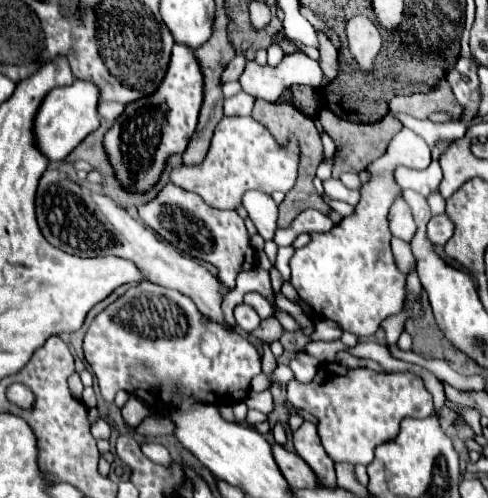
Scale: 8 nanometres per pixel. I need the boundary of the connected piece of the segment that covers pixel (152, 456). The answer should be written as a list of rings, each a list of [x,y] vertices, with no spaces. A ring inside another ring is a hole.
[[[143,442],[143,444],[141,444],[141,452],[143,452],[149,460],[153,460],[153,462],[157,462],[157,464],[163,464],[163,466],[169,466],[169,464],[171,464],[171,456],[169,456],[169,452],[167,452],[167,448],[165,448],[163,444]]]

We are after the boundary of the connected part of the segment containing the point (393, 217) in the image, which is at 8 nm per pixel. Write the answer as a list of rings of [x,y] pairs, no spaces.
[[[403,198],[395,200],[395,204],[391,206],[391,212],[389,212],[389,228],[391,228],[391,234],[399,240],[405,240],[405,242],[411,242],[415,232],[417,232],[417,226],[413,222],[413,216],[409,212],[409,206],[405,204]]]

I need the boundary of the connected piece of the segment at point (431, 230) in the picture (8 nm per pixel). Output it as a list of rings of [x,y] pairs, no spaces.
[[[443,214],[433,216],[427,224],[427,238],[433,246],[443,246],[453,236],[453,222]]]

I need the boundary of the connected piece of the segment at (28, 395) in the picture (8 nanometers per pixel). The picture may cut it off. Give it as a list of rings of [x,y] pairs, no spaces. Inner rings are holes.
[[[11,384],[7,388],[7,400],[13,402],[15,406],[23,406],[25,410],[33,408],[33,402],[35,402],[33,392],[29,388],[25,388],[23,384]]]

